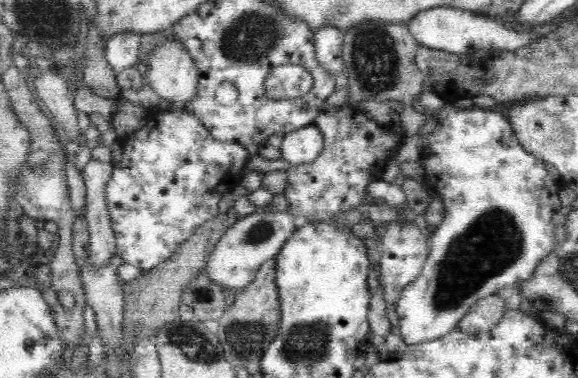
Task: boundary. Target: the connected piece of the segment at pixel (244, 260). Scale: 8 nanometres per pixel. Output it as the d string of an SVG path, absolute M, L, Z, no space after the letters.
M256 210L244 217L239 217L219 240L213 254L205 264L205 274L211 281L221 285L225 290L230 288L234 294L242 291L255 277L261 264L281 250L281 247L294 234L299 222L288 211L264 212Z

